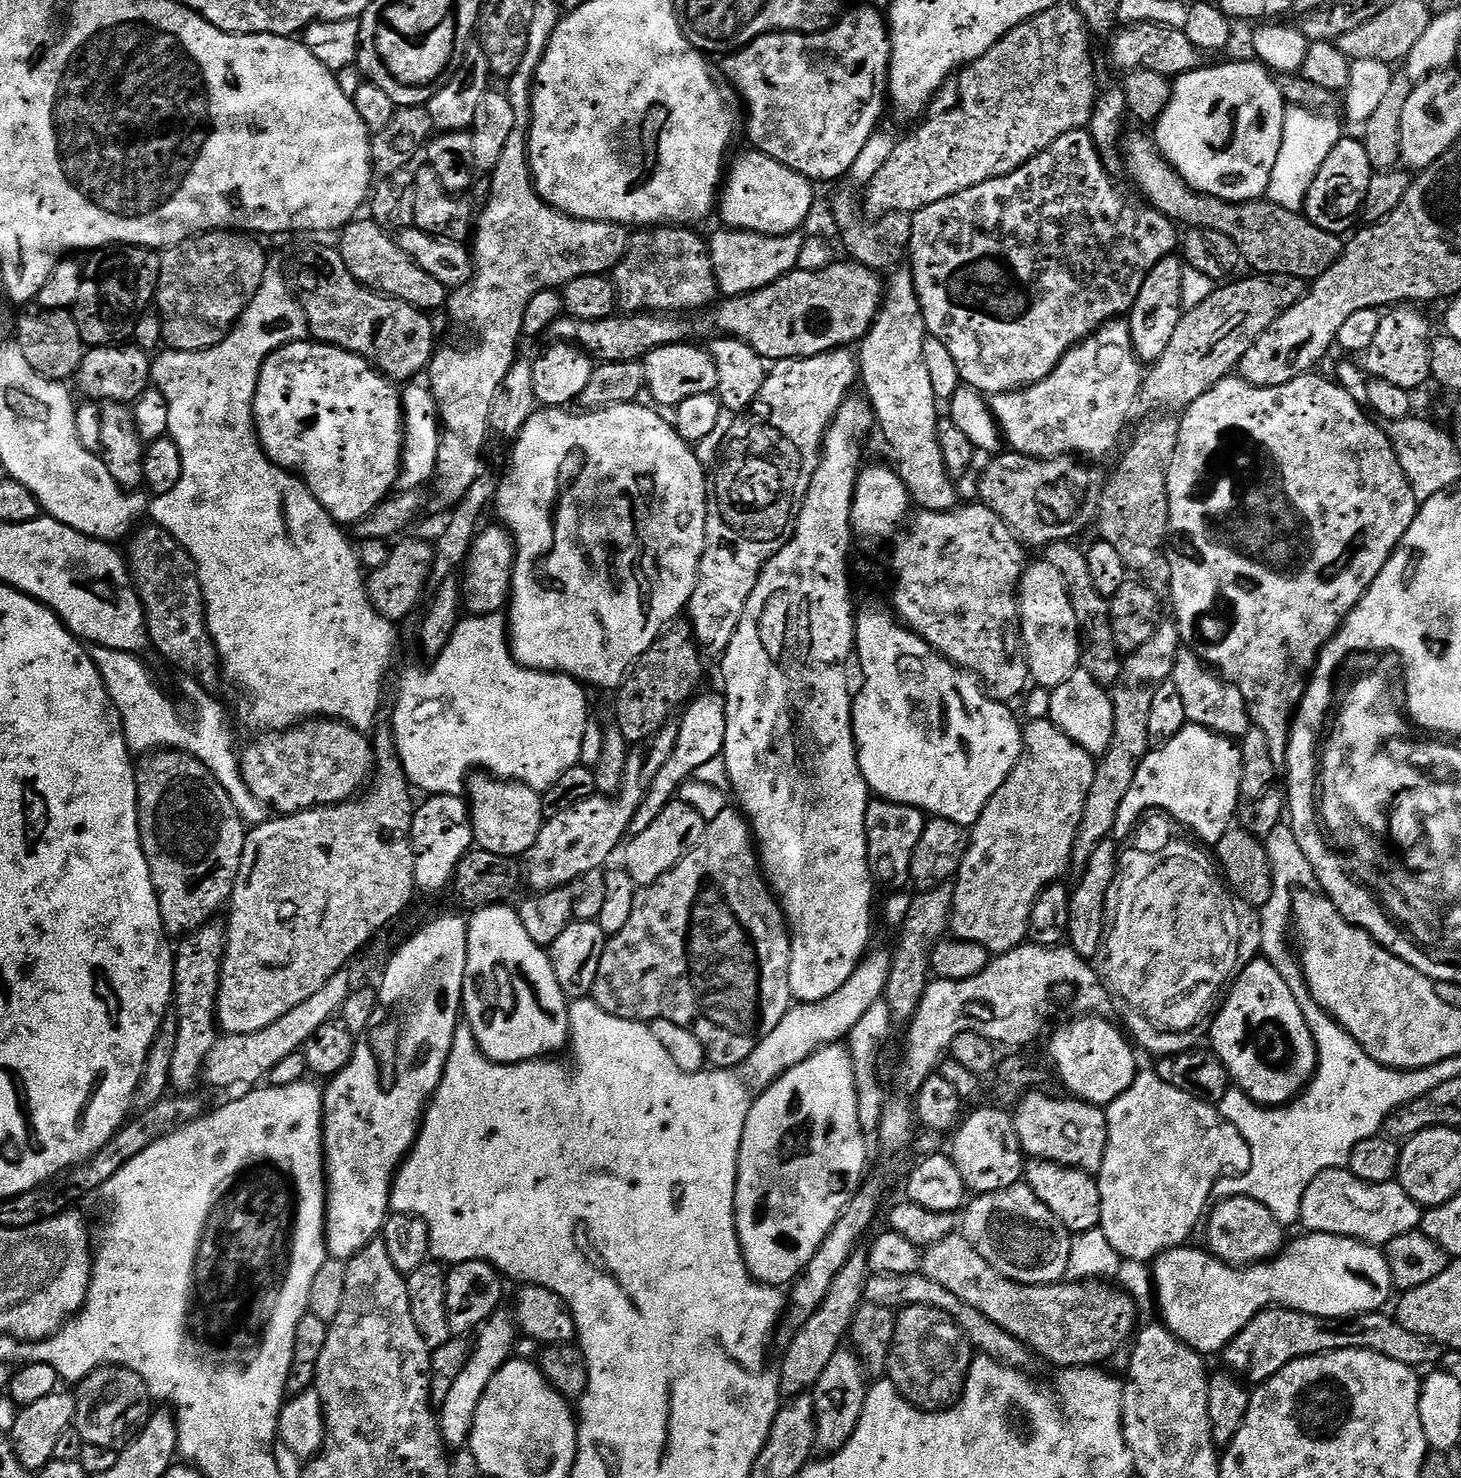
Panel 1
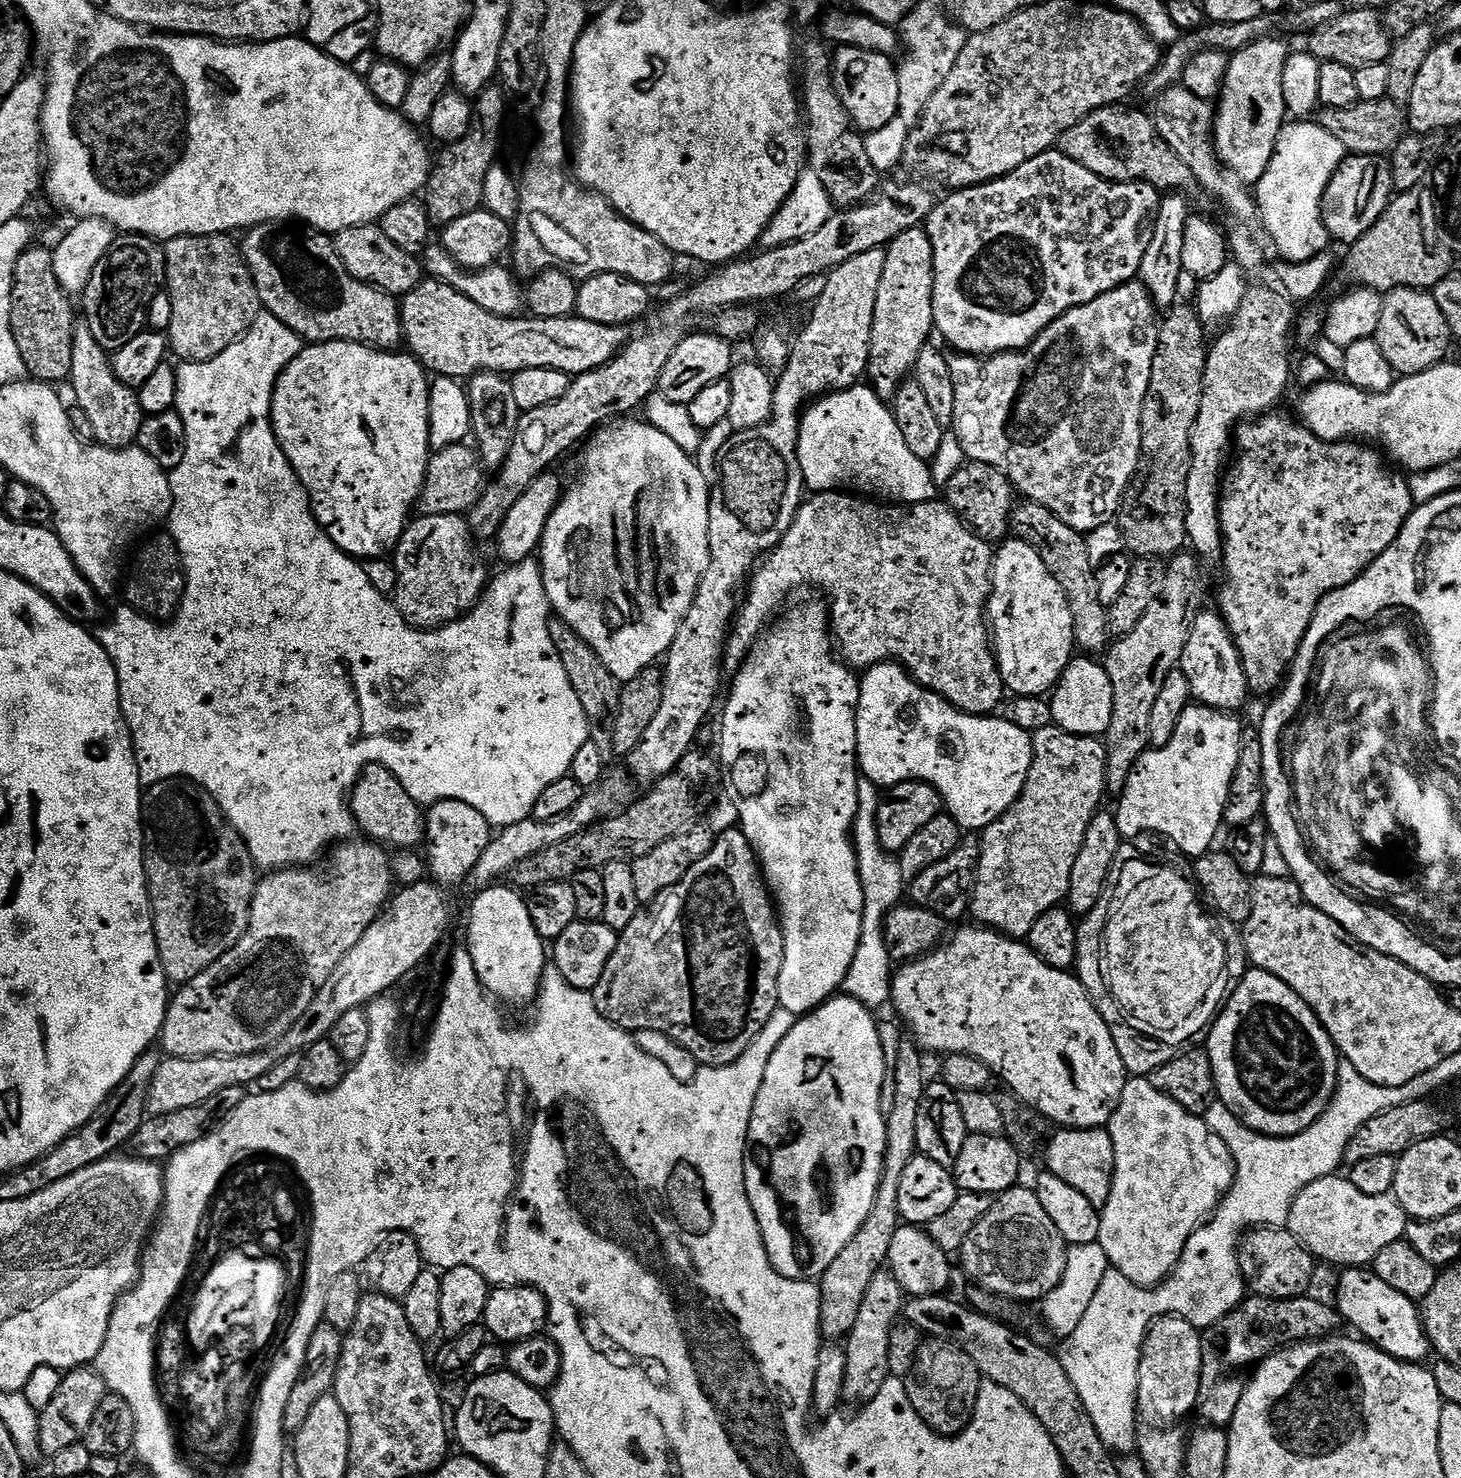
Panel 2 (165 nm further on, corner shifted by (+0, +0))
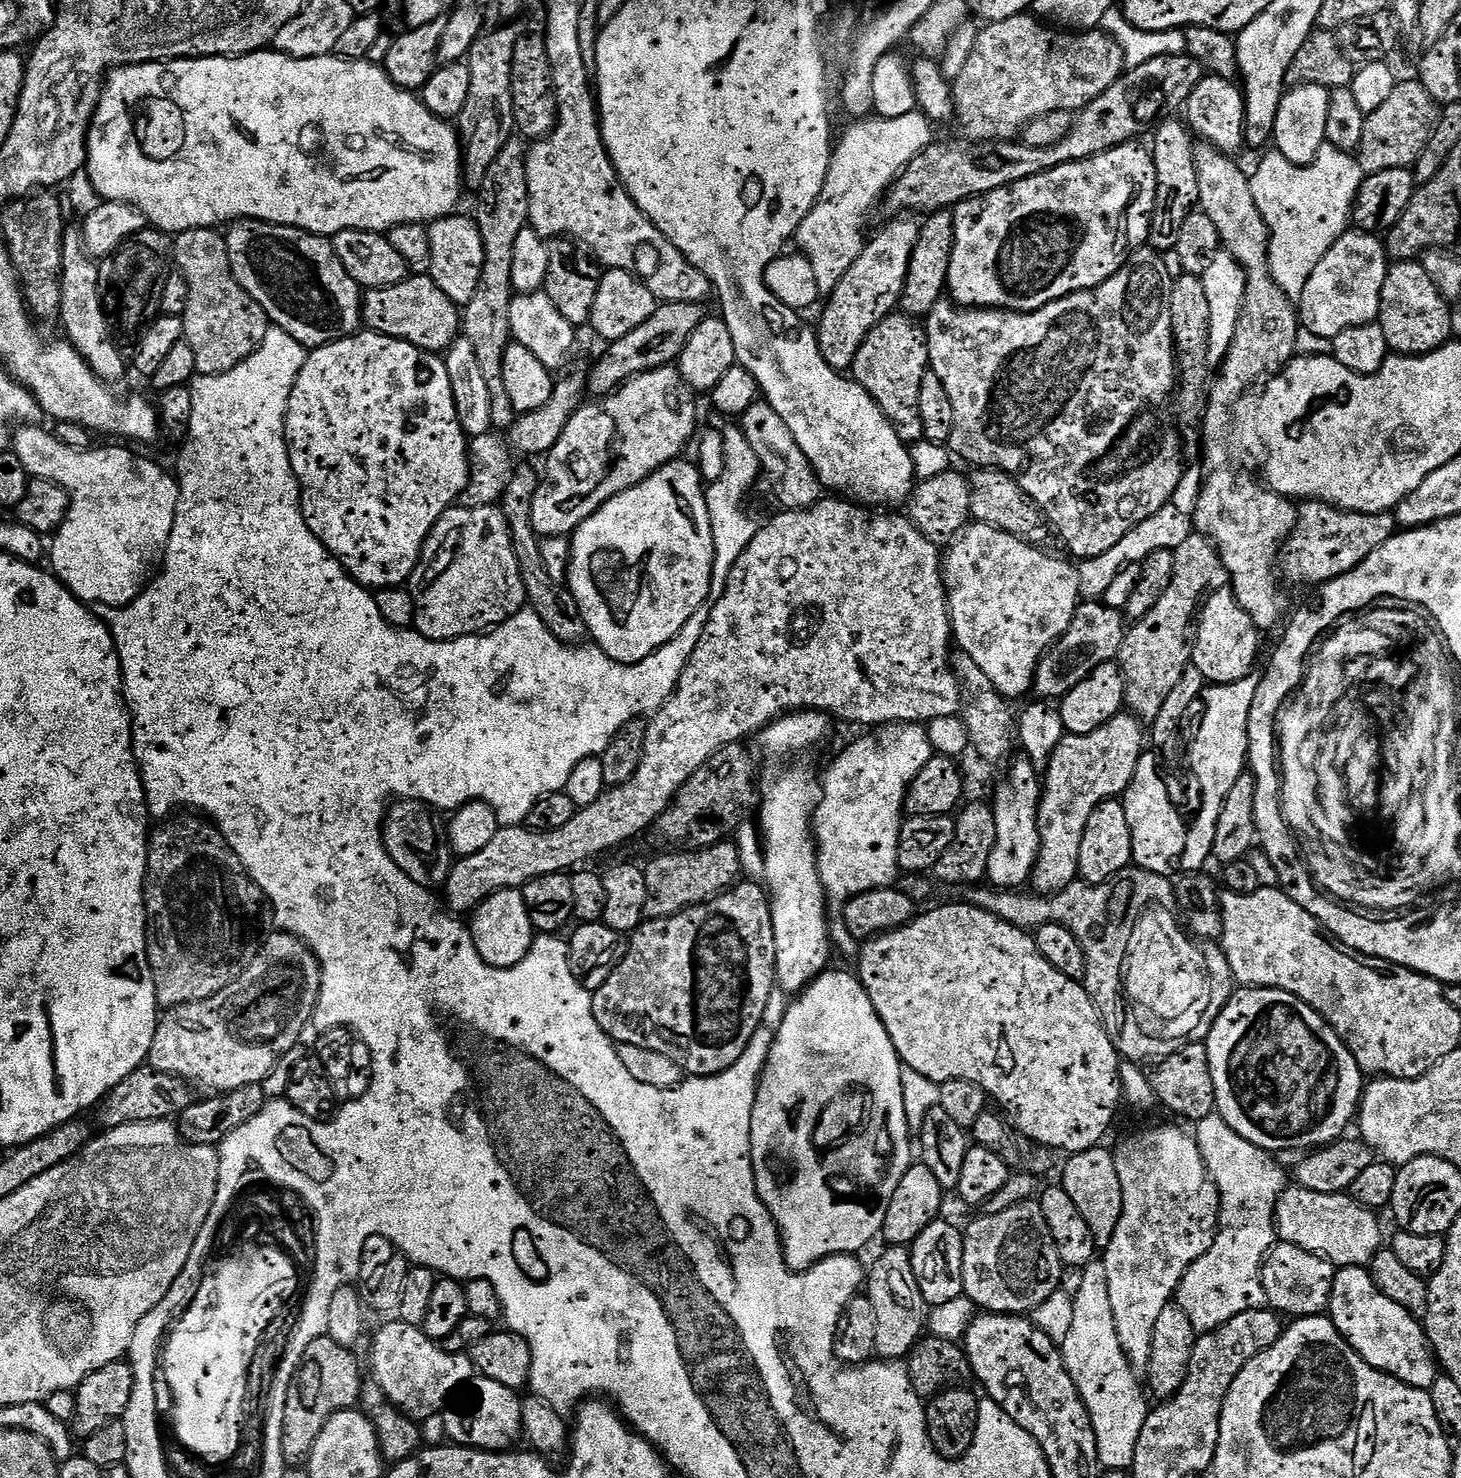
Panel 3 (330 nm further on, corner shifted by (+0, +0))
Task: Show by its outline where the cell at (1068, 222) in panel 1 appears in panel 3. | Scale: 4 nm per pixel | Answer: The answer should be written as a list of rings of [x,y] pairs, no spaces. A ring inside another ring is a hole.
[[[1136,142],[1119,144],[1117,148],[1111,148],[1110,151],[1092,156],[1088,160],[1079,160],[1073,164],[1051,168],[1046,174],[1038,174],[1034,178],[1026,178],[1022,182],[1014,182],[998,190],[990,190],[986,194],[964,200],[956,205],[952,212],[954,246],[948,271],[947,295],[959,307],[969,310],[994,308],[1006,312],[1033,312],[1058,298],[1066,298],[1075,292],[1097,288],[1099,284],[1110,279],[1122,267],[1133,250],[1148,244],[1148,231],[1152,225],[1152,211],[1156,197],[1156,171],[1151,151],[1147,147],[1139,148],[1138,145],[1139,143]]]

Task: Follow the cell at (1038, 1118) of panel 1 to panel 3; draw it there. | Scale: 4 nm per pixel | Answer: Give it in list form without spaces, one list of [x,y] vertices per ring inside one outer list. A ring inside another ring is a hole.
[[[1097,1146],[1085,1152],[1073,1152],[1065,1160],[1068,1161],[1064,1164],[1062,1186],[1090,1228],[1097,1249],[1106,1249],[1110,1238],[1114,1238],[1114,1230],[1118,1230],[1118,1218],[1122,1218],[1122,1182],[1118,1182],[1115,1155],[1104,1146]]]

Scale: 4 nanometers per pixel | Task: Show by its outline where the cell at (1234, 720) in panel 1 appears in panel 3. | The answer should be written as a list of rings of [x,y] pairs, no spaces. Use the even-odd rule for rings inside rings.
[[[1225,590],[1204,603],[1196,626],[1196,641],[1192,643],[1191,667],[1202,670],[1209,685],[1233,684],[1253,675],[1256,655],[1260,652],[1261,629],[1254,626],[1250,614],[1238,606],[1236,596]]]

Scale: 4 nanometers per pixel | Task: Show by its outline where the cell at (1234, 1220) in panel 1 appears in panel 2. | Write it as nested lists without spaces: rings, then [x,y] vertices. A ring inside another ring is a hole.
[[[1287,1227],[1257,1228],[1241,1239],[1239,1246],[1240,1274],[1246,1281],[1246,1288],[1253,1296],[1265,1296],[1275,1300],[1289,1300],[1303,1296],[1309,1291],[1316,1276],[1318,1261],[1311,1252],[1294,1238]]]

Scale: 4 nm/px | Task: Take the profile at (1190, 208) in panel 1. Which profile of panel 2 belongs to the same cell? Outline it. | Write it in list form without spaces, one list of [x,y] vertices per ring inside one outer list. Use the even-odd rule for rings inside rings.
[[[1128,106],[1094,110],[1086,118],[1082,118],[1082,122],[1070,126],[1070,130],[1066,130],[1060,138],[1059,151],[1069,156],[1074,162],[1078,162],[1078,166],[1086,166],[1090,174],[1098,174],[1098,178],[1111,180],[1114,184],[1149,184],[1162,194],[1187,193],[1189,191],[1187,188],[1193,187],[1194,184],[1190,166],[1186,166],[1186,162],[1182,162],[1182,158],[1178,158],[1178,154],[1170,150],[1166,138],[1158,134],[1156,121],[1149,113],[1147,116],[1136,108],[1124,107]]]

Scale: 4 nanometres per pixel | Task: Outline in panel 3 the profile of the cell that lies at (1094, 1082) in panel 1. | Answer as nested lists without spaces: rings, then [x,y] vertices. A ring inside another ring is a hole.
[[[971,903],[944,904],[941,908],[932,908],[929,912],[921,911],[916,919],[904,928],[894,932],[885,932],[873,936],[859,949],[860,972],[858,979],[864,985],[866,994],[882,1022],[886,1026],[886,1034],[890,1034],[890,1042],[894,1042],[894,1050],[900,1055],[903,1067],[912,1068],[922,1078],[930,1078],[938,1085],[951,1080],[969,1080],[984,1091],[985,1097],[997,1100],[1006,1113],[1011,1127],[1021,1137],[1033,1140],[1036,1144],[1045,1144],[1048,1148],[1057,1148],[1063,1154],[1085,1152],[1097,1147],[1100,1140],[1108,1132],[1112,1119],[1116,1116],[1116,1107],[1122,1104],[1120,1086],[1120,1065],[1122,1057],[1116,1053],[1116,1047],[1110,1042],[1090,998],[1086,994],[1083,983],[1066,978],[1036,949],[1035,939],[1025,929],[1016,928],[1005,920],[999,920],[992,912],[986,912]]]

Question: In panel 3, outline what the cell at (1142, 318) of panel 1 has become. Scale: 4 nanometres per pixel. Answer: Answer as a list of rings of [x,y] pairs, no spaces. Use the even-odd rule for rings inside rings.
[[[1169,118],[1155,129],[1156,141],[1150,144],[1154,170],[1156,171],[1156,197],[1152,211],[1152,225],[1148,231],[1148,244],[1157,252],[1173,251],[1178,242],[1178,230],[1182,222],[1197,207],[1198,170],[1194,166],[1194,138],[1183,119]]]

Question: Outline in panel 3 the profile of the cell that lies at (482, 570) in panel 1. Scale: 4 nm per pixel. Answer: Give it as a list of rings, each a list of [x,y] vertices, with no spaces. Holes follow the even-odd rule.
[[[669,366],[633,376],[612,395],[577,408],[568,425],[562,430],[558,442],[552,447],[552,451],[547,453],[548,469],[542,472],[540,485],[534,494],[532,525],[537,537],[571,537],[577,526],[586,522],[586,518],[593,516],[606,502],[610,502],[610,498],[642,483],[662,466],[679,461],[682,453],[694,440],[692,435],[696,432],[695,399],[697,400],[697,397],[684,383],[679,371]]]

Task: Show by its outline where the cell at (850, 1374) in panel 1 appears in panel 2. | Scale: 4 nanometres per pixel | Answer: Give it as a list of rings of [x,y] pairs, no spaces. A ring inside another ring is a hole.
[[[881,1270],[874,1278],[874,1282],[870,1282],[870,1290],[866,1290],[866,1298],[862,1298],[862,1307],[858,1310],[858,1322],[854,1322],[854,1330],[850,1330],[844,1344],[846,1382],[843,1403],[845,1405],[869,1404],[878,1394],[878,1390],[882,1390],[884,1383],[889,1380],[890,1334],[898,1327],[905,1303],[906,1293],[902,1290],[902,1286],[898,1286],[891,1272]]]

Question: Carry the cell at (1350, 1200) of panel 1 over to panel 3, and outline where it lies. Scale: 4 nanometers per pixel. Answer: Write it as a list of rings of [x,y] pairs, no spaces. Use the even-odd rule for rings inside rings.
[[[1299,1186],[1285,1187],[1284,1193],[1276,1203],[1276,1235],[1285,1244],[1297,1244],[1310,1254],[1318,1254],[1318,1258],[1326,1258],[1335,1264],[1337,1269],[1359,1268],[1371,1265],[1377,1252],[1381,1251],[1380,1220],[1373,1209],[1362,1206],[1352,1199],[1351,1195],[1335,1192],[1334,1194],[1318,1194],[1314,1190],[1306,1190]]]

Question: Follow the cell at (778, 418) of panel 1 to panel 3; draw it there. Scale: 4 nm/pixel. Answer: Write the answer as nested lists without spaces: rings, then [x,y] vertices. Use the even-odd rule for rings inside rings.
[[[892,218],[885,228],[878,229],[873,236],[871,233],[854,266],[850,266],[850,270],[831,285],[832,293],[820,316],[816,340],[820,343],[820,353],[825,362],[837,372],[844,374],[851,369],[858,346],[862,346],[868,332],[897,311],[904,293],[906,274],[910,270],[910,258],[914,254],[914,246],[918,246],[920,226],[921,221],[916,218]]]

